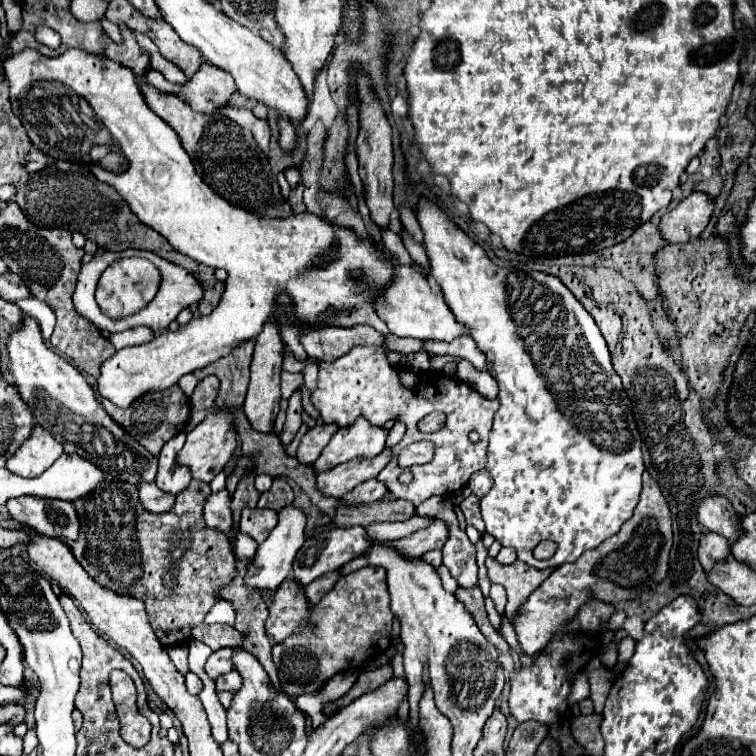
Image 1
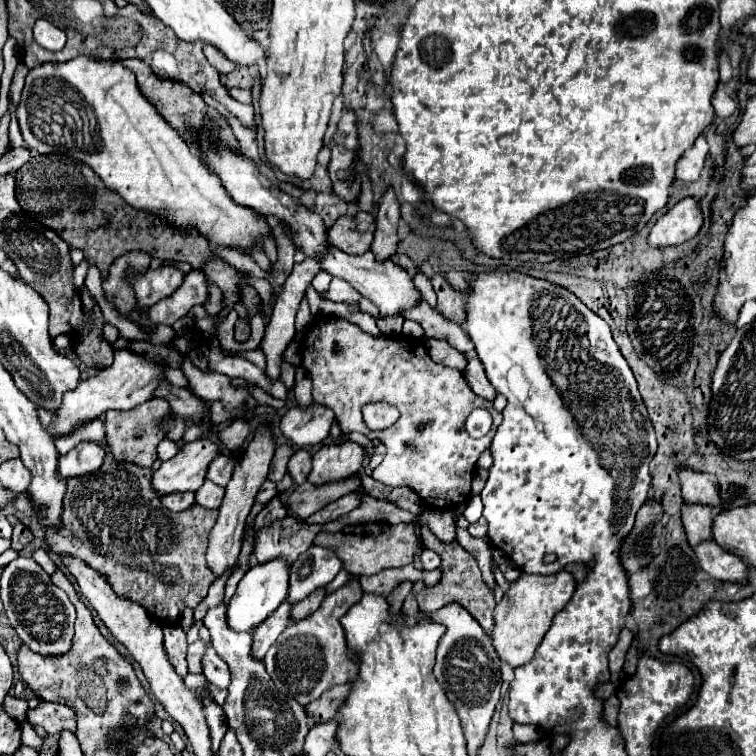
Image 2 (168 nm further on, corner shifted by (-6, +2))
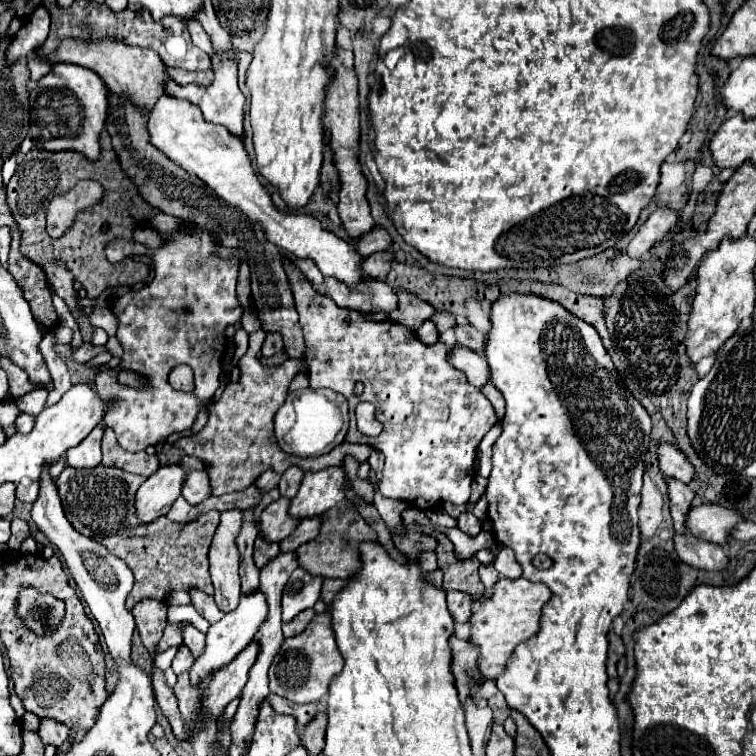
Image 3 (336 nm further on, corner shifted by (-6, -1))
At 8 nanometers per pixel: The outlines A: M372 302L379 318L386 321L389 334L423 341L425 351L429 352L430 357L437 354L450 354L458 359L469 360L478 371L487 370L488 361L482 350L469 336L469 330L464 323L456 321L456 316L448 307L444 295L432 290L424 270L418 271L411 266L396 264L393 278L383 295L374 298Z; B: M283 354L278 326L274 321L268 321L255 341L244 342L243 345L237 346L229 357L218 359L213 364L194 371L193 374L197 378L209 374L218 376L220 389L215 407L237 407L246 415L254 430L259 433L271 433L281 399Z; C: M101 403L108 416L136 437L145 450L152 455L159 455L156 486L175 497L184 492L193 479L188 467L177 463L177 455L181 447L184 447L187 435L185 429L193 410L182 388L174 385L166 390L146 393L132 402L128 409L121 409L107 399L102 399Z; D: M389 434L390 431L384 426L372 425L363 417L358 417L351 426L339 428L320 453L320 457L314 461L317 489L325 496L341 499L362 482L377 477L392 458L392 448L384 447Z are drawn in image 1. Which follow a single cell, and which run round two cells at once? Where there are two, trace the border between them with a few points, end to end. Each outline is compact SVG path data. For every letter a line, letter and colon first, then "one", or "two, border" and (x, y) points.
A: two, border (468, 334), (461, 334), (450, 341), (426, 340), (424, 342)
B: two, border (255, 341), (249, 364), (248, 385), (240, 408)
C: two, border (184, 431), (182, 430), (170, 437), (161, 446), (159, 454)
D: two, border (385, 449), (382, 449), (372, 457), (360, 456), (353, 458), (317, 473)

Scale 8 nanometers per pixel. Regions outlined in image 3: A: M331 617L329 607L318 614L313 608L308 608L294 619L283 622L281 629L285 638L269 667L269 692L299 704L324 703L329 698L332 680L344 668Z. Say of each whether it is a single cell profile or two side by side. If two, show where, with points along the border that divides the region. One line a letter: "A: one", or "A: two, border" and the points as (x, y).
A: two, border (316, 613), (298, 634), (285, 638)

